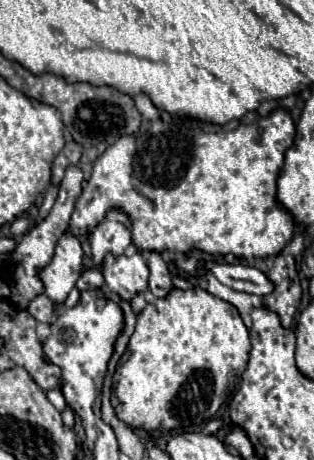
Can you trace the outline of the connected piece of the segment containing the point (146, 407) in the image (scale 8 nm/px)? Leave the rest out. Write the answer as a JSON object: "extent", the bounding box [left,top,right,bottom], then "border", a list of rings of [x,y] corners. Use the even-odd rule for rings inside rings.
{"extent":[111,287,249,437],"border":[[[201,287],[187,291],[173,289],[165,299],[147,303],[147,307],[139,313],[135,331],[113,375],[111,405],[125,425],[131,429],[145,429],[147,433],[153,433],[151,437],[175,429],[201,427],[215,417],[227,395],[239,387],[249,351],[249,331],[233,305],[213,297]]]}

